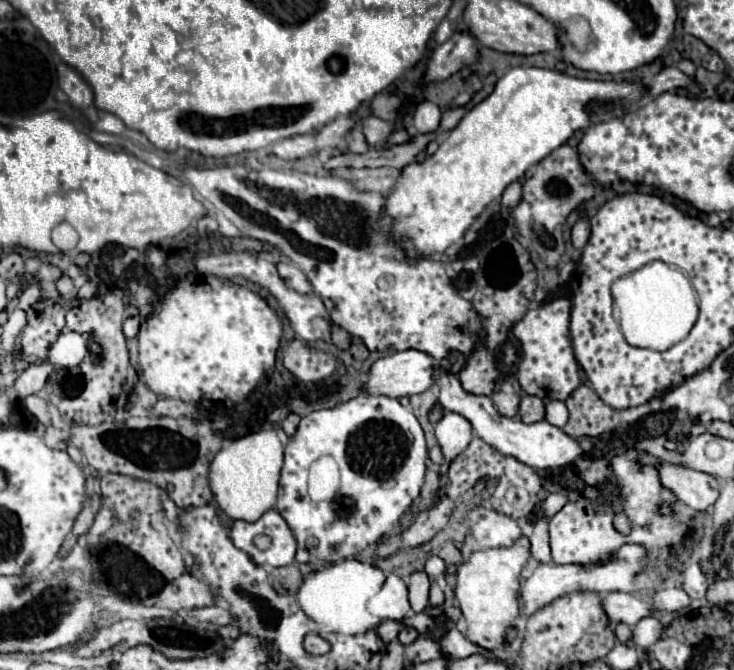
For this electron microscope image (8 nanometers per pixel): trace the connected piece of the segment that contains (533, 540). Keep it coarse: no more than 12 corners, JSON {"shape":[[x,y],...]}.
{"shape":[[548,518],[534,522],[528,538],[532,556],[550,562]]}

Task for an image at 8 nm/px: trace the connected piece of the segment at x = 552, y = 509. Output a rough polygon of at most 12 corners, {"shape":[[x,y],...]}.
{"shape":[[562,492],[548,494],[542,502],[542,512],[552,518],[568,504]]}

